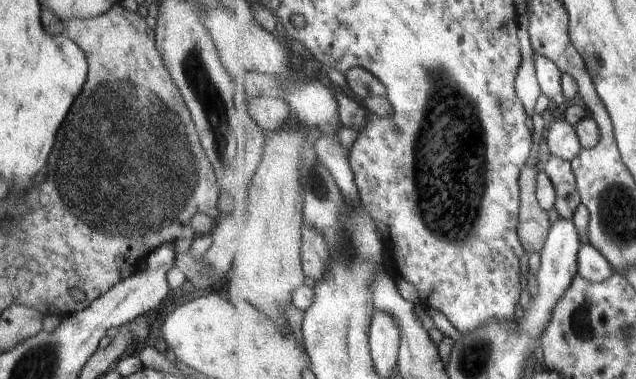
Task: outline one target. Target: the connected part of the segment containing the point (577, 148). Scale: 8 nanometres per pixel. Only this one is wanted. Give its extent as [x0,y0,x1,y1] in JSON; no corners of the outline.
[547,119,584,162]

